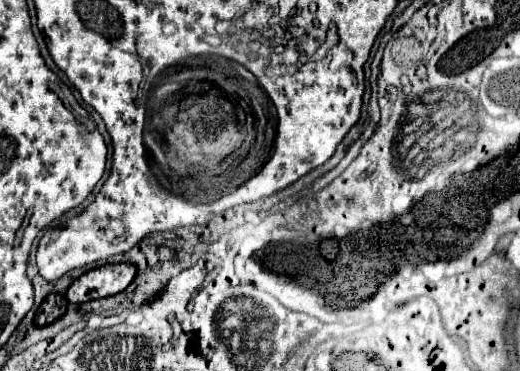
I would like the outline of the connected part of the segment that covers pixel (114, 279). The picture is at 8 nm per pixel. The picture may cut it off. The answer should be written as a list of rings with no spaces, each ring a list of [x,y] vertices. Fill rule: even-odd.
[[[109,263],[91,269],[71,283],[67,289],[67,299],[71,303],[85,303],[121,293],[133,281],[135,273],[137,267],[133,267],[133,263]]]

